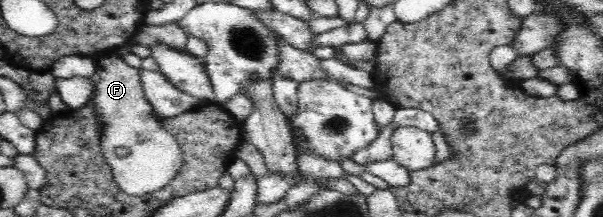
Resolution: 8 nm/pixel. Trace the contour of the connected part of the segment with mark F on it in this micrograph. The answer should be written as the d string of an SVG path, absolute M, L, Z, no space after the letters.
M115 52L97 57L96 90L93 94L97 113L103 121L101 148L115 182L128 195L156 194L169 184L184 161L177 139L160 123L160 116L145 98L140 71L123 61Z

